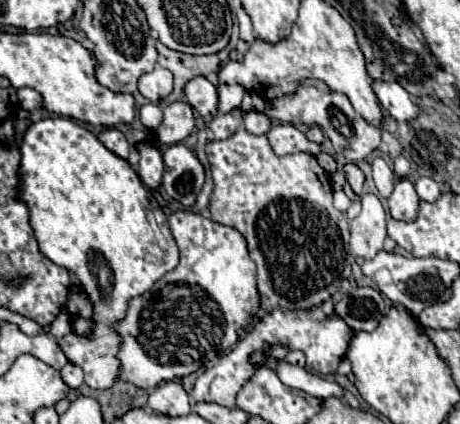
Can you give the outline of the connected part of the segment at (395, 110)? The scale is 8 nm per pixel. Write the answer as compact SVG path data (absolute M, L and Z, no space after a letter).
M374 81L372 83L374 93L382 107L398 121L398 123L410 123L418 115L418 105L410 99L404 87L384 83L384 81Z

